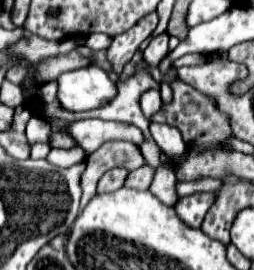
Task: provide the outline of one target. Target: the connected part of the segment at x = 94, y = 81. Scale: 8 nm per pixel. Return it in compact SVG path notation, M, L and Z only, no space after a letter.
M94 64L72 70L72 72L64 72L62 76L58 76L58 100L66 110L72 110L72 112L86 112L86 110L102 108L114 100L116 92L118 92L116 82L110 80L106 70L102 70Z

